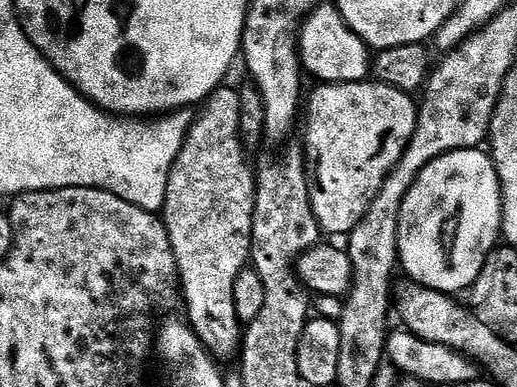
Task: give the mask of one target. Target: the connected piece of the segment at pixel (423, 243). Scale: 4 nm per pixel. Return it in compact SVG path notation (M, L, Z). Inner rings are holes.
M470 148L446 150L430 157L416 171L417 179L402 193L395 215L395 239L400 269L410 274L414 283L429 286L432 290L454 292L466 285L465 273L481 246L485 225L489 222L489 193L495 190L495 175L484 153Z

